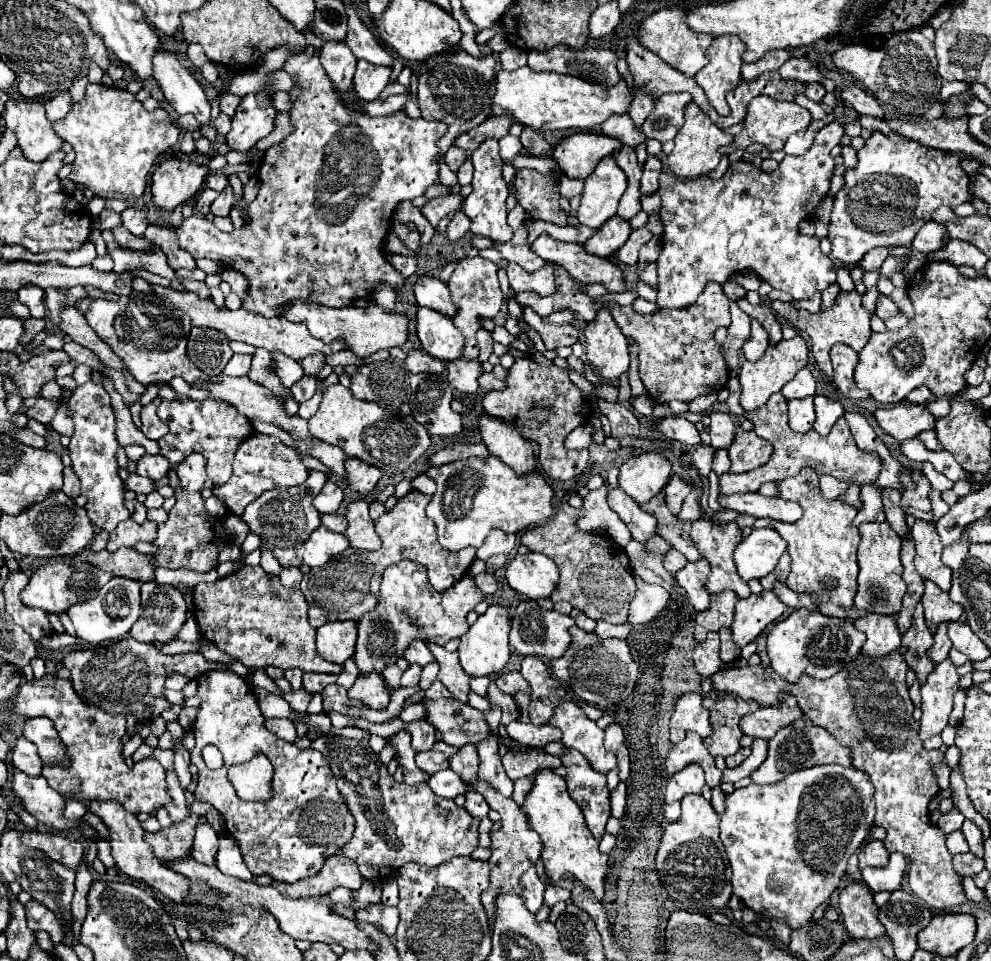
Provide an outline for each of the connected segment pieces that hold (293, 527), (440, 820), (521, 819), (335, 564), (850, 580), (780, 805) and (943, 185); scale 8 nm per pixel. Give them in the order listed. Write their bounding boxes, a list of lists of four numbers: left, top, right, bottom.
[[242,470,328,568],[312,728,478,880],[474,780,542,926],[302,490,476,628],[754,468,860,618],[720,764,874,928],[828,130,972,266]]

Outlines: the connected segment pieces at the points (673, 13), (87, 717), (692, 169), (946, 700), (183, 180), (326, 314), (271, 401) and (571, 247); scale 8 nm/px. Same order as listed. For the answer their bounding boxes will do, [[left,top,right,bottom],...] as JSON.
[[638,8,714,76],[4,674,170,814],[668,102,734,178],[920,658,958,740],[152,156,208,210],[282,300,408,358],[208,376,312,440],[532,234,624,292]]

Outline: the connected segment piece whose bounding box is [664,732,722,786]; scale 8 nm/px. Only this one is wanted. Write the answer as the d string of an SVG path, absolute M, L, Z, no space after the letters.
M686 732L682 742L670 746L670 752L668 752L666 760L664 760L666 772L668 772L668 776L672 776L680 768L684 768L686 764L692 764L692 762L702 766L702 770L706 772L708 786L718 786L720 784L722 772L716 768L714 758L710 756L710 752L704 748L702 738L696 732Z

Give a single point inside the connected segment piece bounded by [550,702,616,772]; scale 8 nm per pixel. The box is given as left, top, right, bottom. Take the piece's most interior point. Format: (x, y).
(580, 732)

